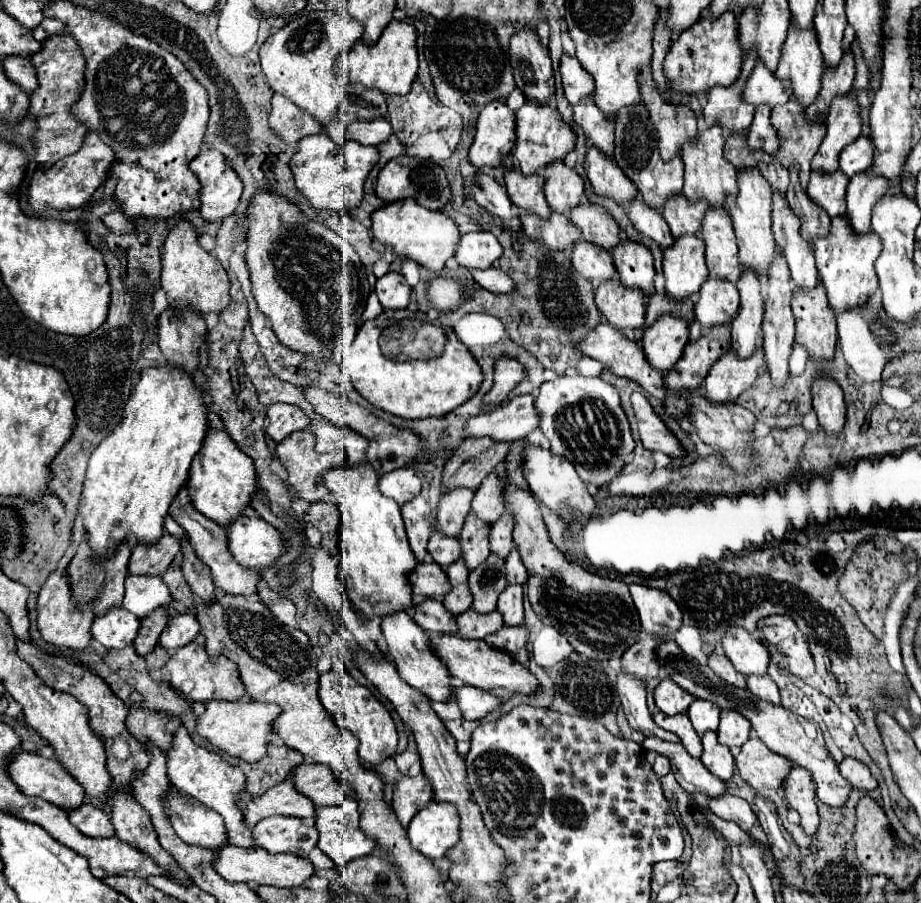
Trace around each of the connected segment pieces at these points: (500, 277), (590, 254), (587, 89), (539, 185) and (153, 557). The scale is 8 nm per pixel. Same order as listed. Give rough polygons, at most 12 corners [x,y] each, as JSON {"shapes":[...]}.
{"shapes":[[[501,268],[471,270],[485,290],[509,292],[511,278]],[[573,246],[573,266],[593,282],[617,280],[611,252]],[[561,56],[565,96],[577,104],[595,90],[593,76],[575,56]],[[505,172],[505,188],[515,206],[549,216],[541,174]],[[163,532],[157,544],[135,544],[131,574],[163,576],[179,538]]]}

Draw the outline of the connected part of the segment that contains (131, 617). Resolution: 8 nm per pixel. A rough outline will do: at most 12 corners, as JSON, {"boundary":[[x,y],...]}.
{"boundary":[[121,606],[93,620],[91,638],[111,650],[133,642],[139,618]]}

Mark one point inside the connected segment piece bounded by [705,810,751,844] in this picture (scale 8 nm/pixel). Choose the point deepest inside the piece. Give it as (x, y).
(730, 831)

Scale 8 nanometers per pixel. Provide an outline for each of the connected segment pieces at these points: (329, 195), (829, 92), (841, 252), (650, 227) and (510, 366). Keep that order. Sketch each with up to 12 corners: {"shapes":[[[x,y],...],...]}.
{"shapes":[[[301,138],[291,170],[313,208],[351,210],[375,146]],[[845,50],[837,68],[825,70],[811,108],[829,108],[847,94],[855,78],[855,58]],[[831,220],[813,240],[819,278],[835,312],[877,288],[881,238]],[[643,198],[627,206],[627,214],[641,236],[661,248],[673,244],[669,224]],[[515,358],[495,360],[493,388],[483,398],[487,410],[507,402],[527,368]]]}

